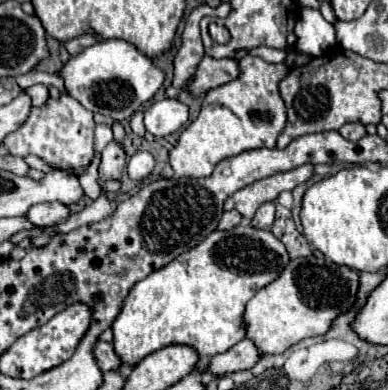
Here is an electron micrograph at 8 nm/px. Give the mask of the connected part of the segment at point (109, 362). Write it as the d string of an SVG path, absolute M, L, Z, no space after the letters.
M97 340L93 346L93 356L95 356L101 372L109 372L109 370L115 370L119 366L119 358L115 356L115 350L109 342Z

